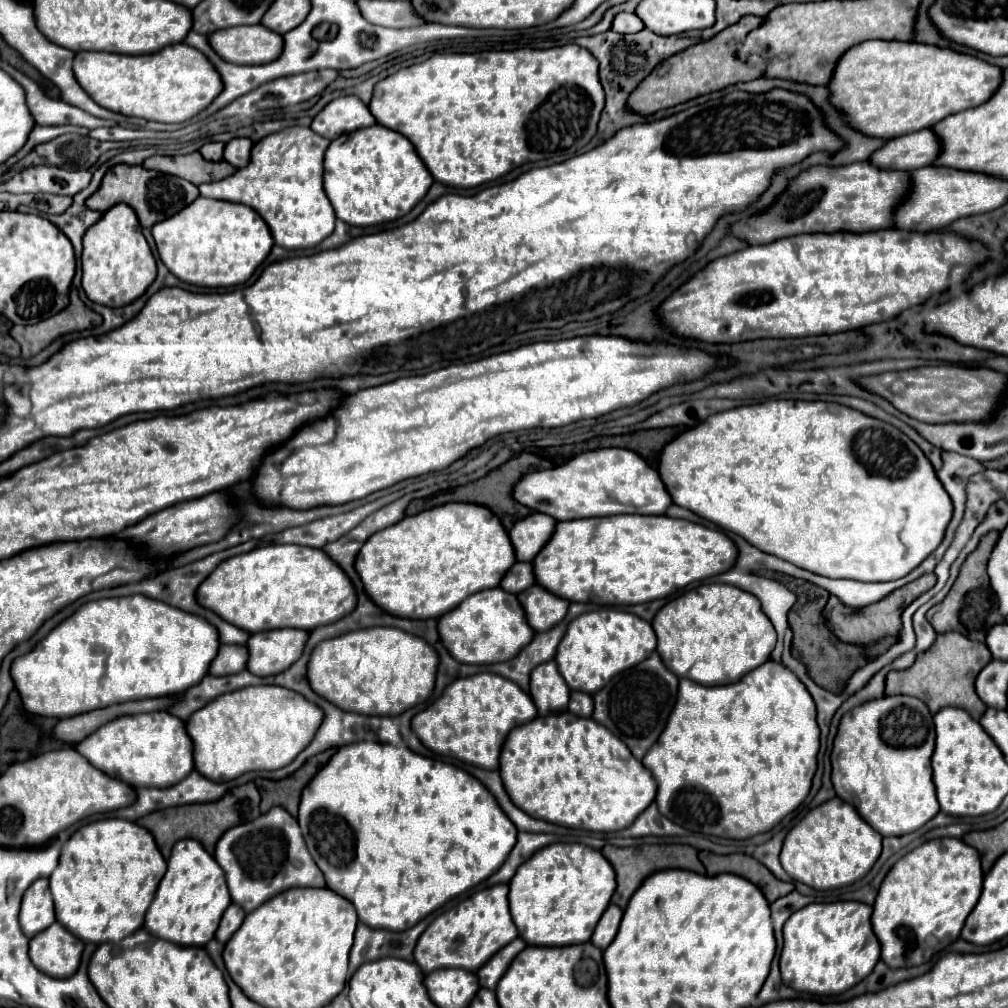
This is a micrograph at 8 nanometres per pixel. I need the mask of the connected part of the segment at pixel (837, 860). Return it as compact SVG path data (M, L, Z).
M830 798L810 810L784 838L780 862L798 882L816 890L832 890L864 878L882 852L882 836L868 826L854 806L842 798Z

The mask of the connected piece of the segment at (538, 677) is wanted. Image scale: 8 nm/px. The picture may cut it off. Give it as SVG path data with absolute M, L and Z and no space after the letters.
M544 662L530 674L530 696L538 708L538 714L554 714L566 710L570 700L570 688L556 668L556 662Z

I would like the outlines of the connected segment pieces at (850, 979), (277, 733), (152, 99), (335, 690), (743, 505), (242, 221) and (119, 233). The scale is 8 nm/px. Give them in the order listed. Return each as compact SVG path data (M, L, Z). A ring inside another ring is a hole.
M854 900L832 902L832 904L808 904L798 912L794 912L792 918L788 918L788 922L783 926L784 946L780 954L782 980L792 988L810 994L842 992L854 986L856 982L864 980L880 960L880 942L872 932L870 916L872 916L872 906Z
M248 686L228 692L194 712L186 730L194 744L194 768L214 782L226 782L250 770L284 768L308 746L320 728L320 710L300 694L280 686Z
M172 44L154 54L125 55L110 52L78 52L72 60L72 72L76 82L88 92L88 96L106 110L120 112L124 116L136 118L160 118L154 122L186 122L196 116L216 94L220 92L220 76L212 70L212 64L204 60L204 54L192 50L186 44Z
M364 628L320 642L308 660L308 684L344 712L398 716L422 704L434 690L436 650L418 636L396 628Z
M766 400L762 404L738 406L726 412L712 414L698 426L683 431L662 448L658 460L658 474L674 504L692 510L694 514L708 522L714 522L722 530L742 536L746 542L752 542L766 554L772 554L826 578L856 578L860 582L888 582L902 578L904 574L912 572L914 566L918 566L942 542L948 518L952 516L952 502L948 494L944 494L944 486L940 486L932 464L924 458L922 450L912 440L908 440L908 436L898 434L892 426L886 426L884 422L874 420L858 410L832 402Z
M196 198L174 218L152 226L160 260L180 280L204 286L232 286L246 282L274 246L260 214L246 204Z
M116 204L116 206L112 206L112 210L106 210L102 214L100 222L96 222L96 226L92 226L92 230L88 230L88 234L84 234L82 272L84 272L82 286L86 290L86 296L92 302L104 304L104 306L122 306L122 304L134 302L154 282L154 278L156 278L156 260L154 260L154 256L150 252L150 246L148 246L148 242L142 234L138 216L128 204Z

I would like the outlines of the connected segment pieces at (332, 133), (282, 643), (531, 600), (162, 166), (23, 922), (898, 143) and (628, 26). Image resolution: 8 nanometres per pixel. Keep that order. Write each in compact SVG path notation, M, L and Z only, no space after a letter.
M340 96L314 116L310 128L328 140L334 140L344 132L354 132L372 124L376 124L376 120L358 96Z
M268 630L252 634L246 642L246 670L256 676L272 676L286 670L304 650L308 632L304 630Z
M534 584L518 594L518 602L524 608L526 620L534 632L544 632L556 626L568 610L568 602L550 594L542 586Z
M192 152L186 156L150 156L144 160L144 168L184 176L184 180L196 186L204 182L212 182L212 180L222 180L236 172L232 164L224 160L208 162L198 152Z
M38 878L22 898L20 908L20 926L28 938L38 934L40 930L46 930L56 922L54 916L54 902L48 888L48 878Z
M920 130L888 140L878 148L870 162L880 170L916 170L930 166L940 154L940 142L932 130Z
M620 12L620 14L616 14L614 20L612 20L612 30L622 32L622 34L636 32L636 30L642 30L642 28L644 28L644 24L642 24L642 20L640 20L636 14Z

